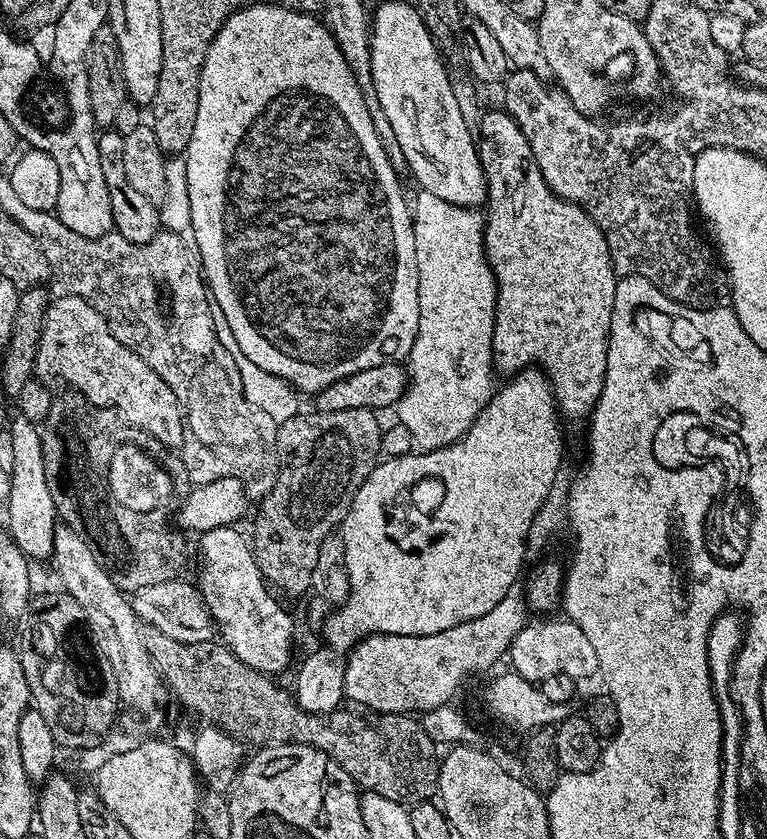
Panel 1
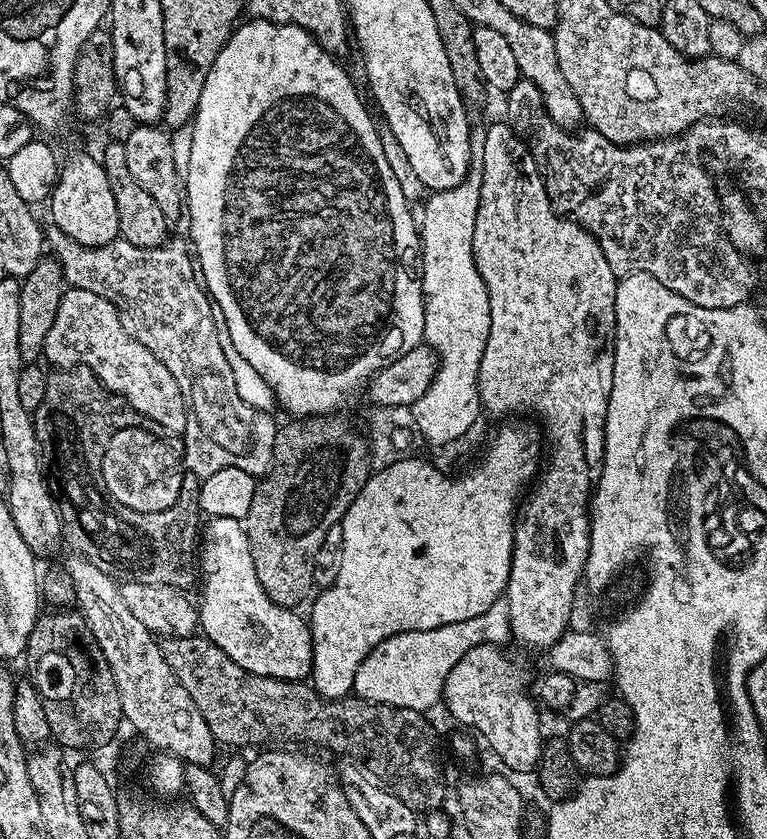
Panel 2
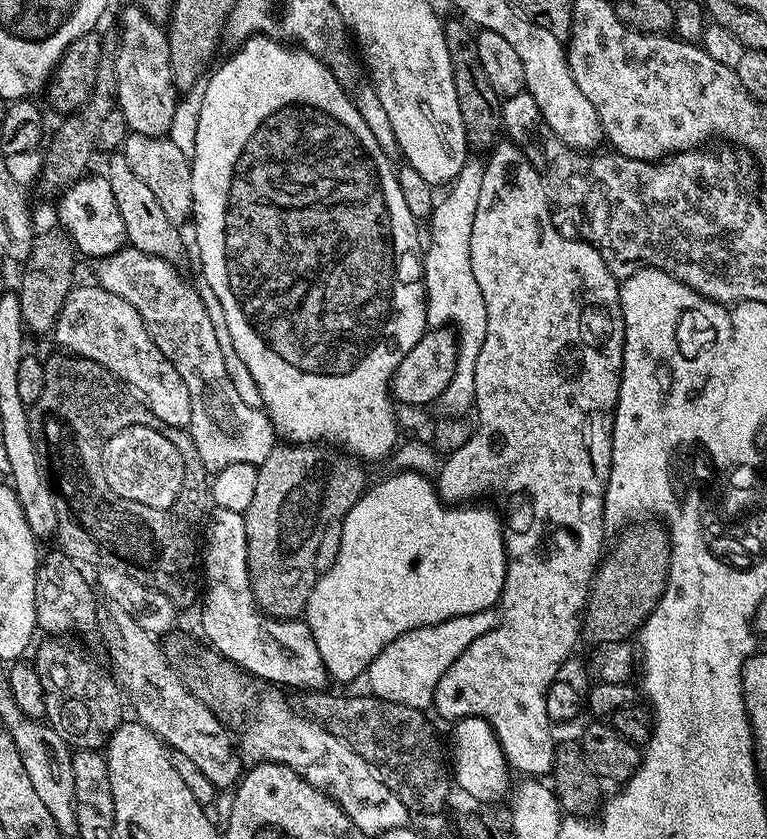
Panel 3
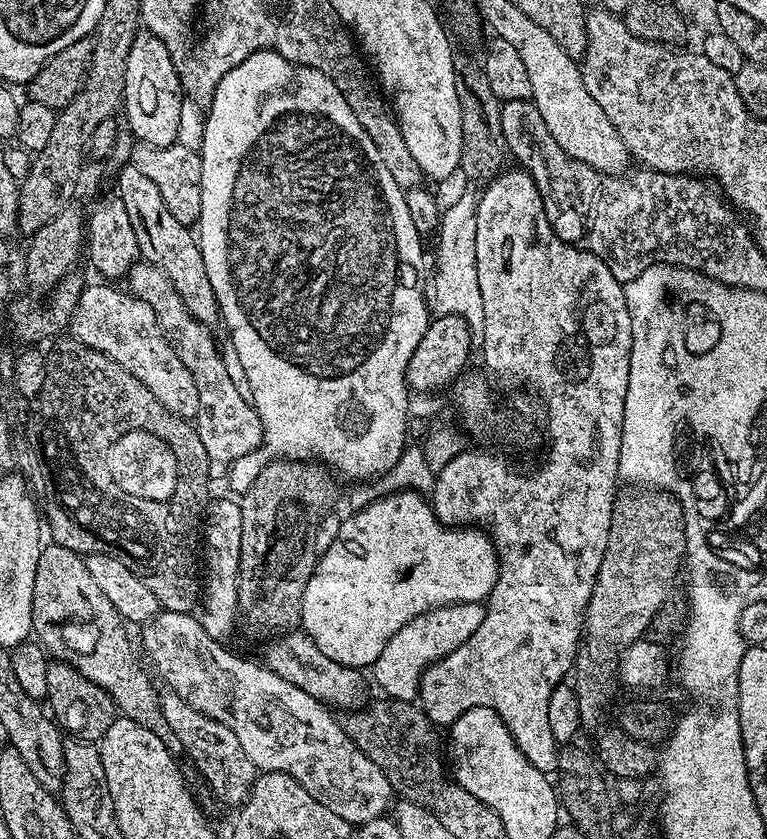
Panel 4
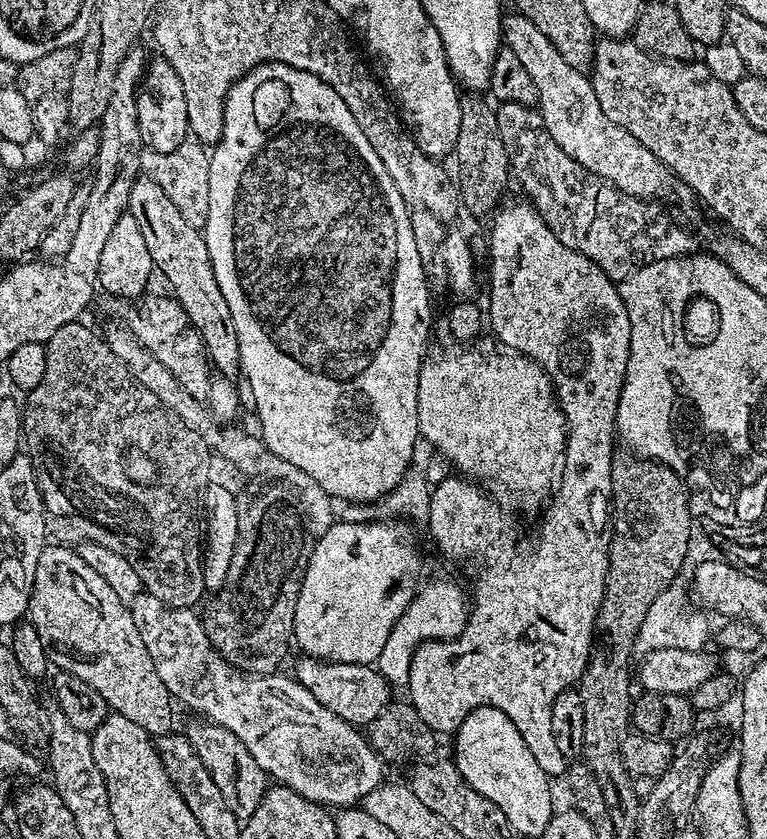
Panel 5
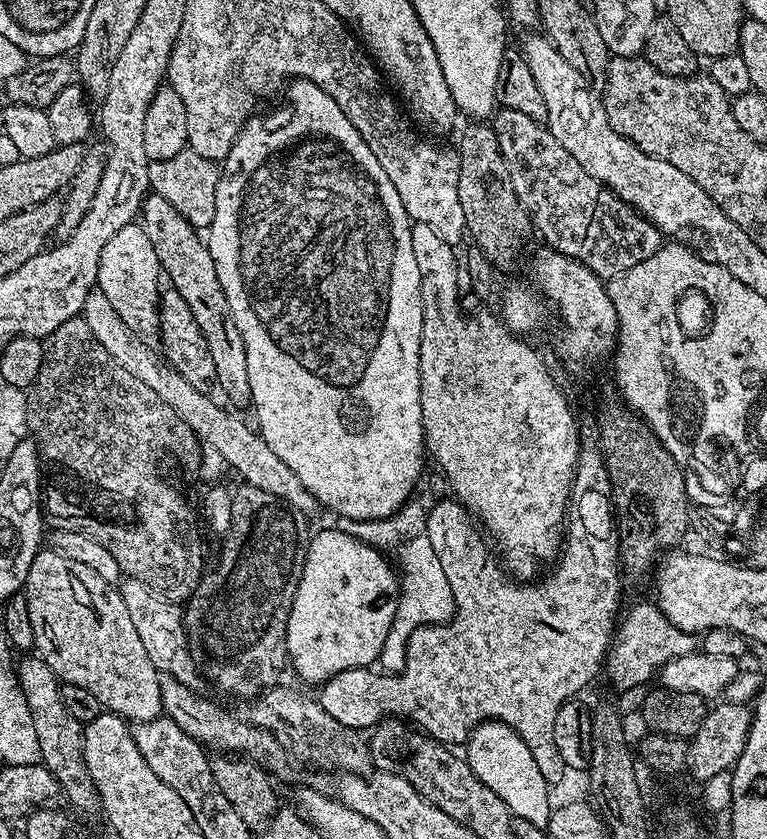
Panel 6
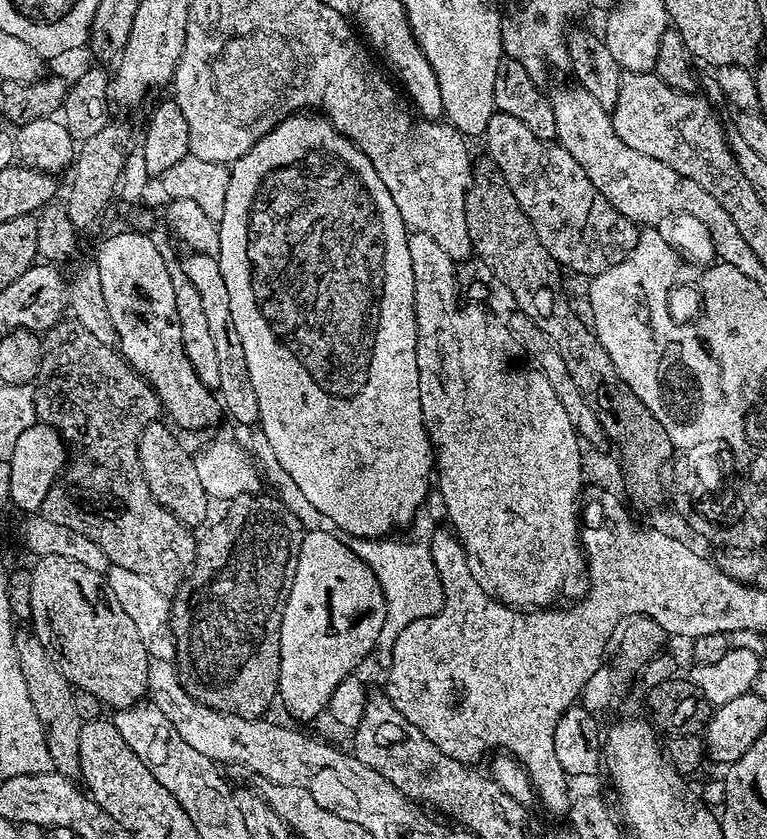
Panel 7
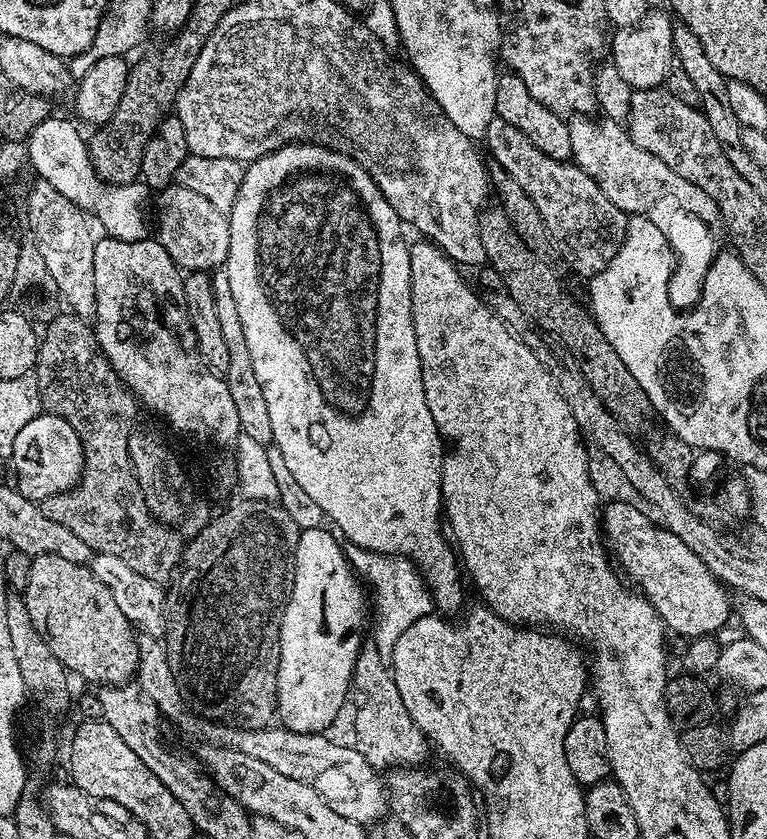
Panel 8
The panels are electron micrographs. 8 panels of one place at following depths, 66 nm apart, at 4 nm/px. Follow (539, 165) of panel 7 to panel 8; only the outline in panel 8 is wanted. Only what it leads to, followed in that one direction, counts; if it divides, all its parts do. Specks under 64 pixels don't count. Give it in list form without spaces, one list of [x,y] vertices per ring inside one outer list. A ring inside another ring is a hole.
[[[498,115],[485,130],[483,143],[488,144],[487,155],[492,155],[494,163],[502,166],[508,176],[513,176],[518,186],[526,190],[530,202],[538,206],[538,214],[542,214],[551,243],[556,243],[561,258],[583,278],[591,278],[606,270],[610,258],[618,254],[626,239],[629,214],[610,202],[598,183],[579,165],[542,154],[542,150],[538,150],[522,130],[510,126],[510,122]]]

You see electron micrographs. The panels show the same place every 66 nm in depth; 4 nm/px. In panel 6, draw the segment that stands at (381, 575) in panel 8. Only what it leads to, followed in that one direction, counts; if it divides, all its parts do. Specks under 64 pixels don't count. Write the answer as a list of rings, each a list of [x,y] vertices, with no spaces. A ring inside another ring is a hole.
[[[356,522],[351,525],[350,531],[362,542],[379,548],[391,557],[398,569],[400,601],[396,607],[394,622],[390,622],[390,634],[386,634],[386,642],[382,642],[382,654],[378,661],[379,667],[385,673],[396,674],[404,666],[406,642],[412,631],[427,624],[448,623],[456,613],[456,599],[454,594],[450,594],[450,582],[446,582],[442,566],[436,562],[427,531],[412,532],[407,536],[406,533],[399,532],[392,522]]]

